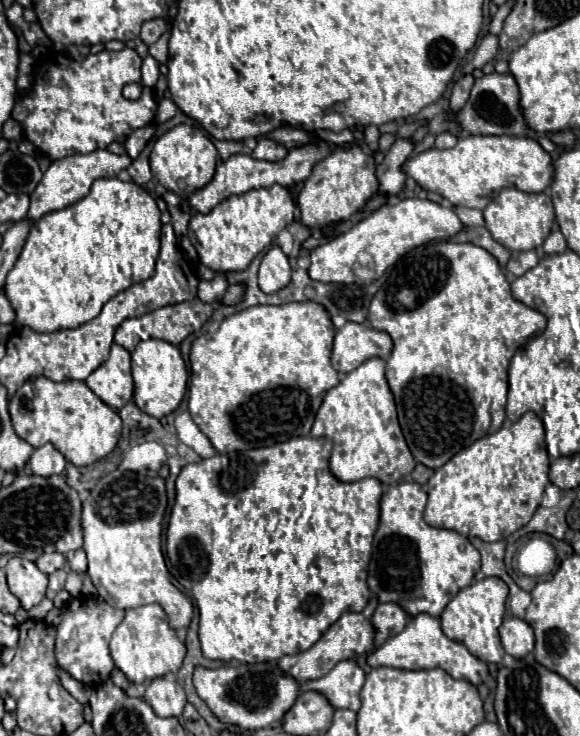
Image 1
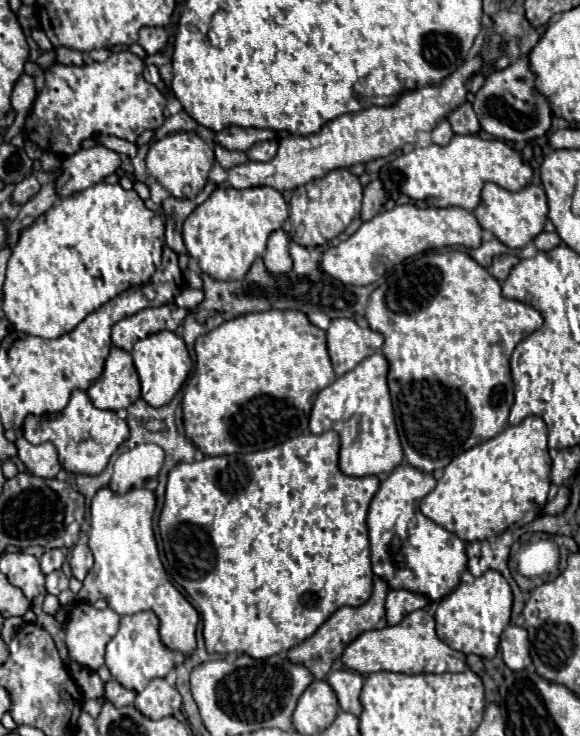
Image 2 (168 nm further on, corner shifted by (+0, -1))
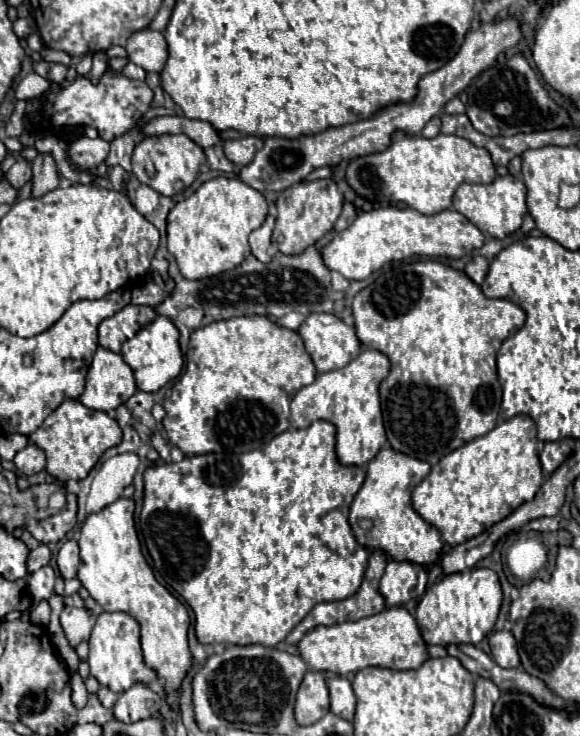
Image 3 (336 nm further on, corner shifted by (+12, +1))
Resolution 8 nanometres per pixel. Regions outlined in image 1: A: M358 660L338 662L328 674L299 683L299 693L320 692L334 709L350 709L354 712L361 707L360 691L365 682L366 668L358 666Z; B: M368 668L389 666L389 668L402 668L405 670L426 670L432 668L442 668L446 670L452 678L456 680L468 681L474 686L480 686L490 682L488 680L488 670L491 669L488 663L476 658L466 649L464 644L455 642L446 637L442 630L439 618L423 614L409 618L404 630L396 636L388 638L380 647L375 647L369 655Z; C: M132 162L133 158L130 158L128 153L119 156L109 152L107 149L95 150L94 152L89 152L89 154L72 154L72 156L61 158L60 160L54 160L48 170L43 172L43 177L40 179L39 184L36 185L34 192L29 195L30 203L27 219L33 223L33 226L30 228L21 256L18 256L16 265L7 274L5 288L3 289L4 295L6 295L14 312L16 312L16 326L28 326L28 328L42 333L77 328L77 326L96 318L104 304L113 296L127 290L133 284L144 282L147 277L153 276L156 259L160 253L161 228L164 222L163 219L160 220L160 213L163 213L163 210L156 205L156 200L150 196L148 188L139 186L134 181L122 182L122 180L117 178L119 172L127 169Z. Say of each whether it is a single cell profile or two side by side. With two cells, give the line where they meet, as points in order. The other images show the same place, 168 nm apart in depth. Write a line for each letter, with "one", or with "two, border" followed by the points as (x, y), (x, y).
A: one
B: one
C: two, border (116, 177), (99, 177), (81, 198), (62, 209), (49, 211), (33, 223)

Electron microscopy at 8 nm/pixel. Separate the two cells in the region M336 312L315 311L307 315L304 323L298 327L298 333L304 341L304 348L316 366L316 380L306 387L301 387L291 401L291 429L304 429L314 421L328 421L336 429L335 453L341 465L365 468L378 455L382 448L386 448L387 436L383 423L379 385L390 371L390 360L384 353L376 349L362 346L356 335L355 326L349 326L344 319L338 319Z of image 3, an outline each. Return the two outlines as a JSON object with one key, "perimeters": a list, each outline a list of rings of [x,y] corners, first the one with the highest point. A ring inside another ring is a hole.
{"perimeters":[[[[315,311],[307,315],[304,323],[298,327],[298,333],[304,341],[304,348],[314,361],[317,374],[340,369],[363,351],[361,341],[356,335],[355,326],[349,326],[344,319],[338,319],[336,312]]],[[[363,348],[360,355],[352,359],[350,363],[340,369],[317,374],[316,380],[306,387],[301,387],[291,401],[291,429],[304,429],[314,421],[328,421],[336,429],[335,453],[341,465],[365,468],[368,463],[378,455],[382,448],[386,448],[387,436],[383,423],[381,401],[379,397],[379,385],[387,377],[390,371],[390,360],[384,353],[376,349]]]]}

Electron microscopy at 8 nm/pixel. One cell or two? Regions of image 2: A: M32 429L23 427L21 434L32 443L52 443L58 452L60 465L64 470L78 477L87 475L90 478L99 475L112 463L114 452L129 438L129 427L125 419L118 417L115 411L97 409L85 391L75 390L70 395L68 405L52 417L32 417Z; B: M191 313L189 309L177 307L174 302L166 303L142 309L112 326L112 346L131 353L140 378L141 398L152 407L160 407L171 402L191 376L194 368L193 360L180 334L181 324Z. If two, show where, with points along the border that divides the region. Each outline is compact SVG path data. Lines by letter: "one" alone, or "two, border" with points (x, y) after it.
A: one
B: two, border (179, 331), (165, 329), (152, 332), (139, 339), (129, 351)

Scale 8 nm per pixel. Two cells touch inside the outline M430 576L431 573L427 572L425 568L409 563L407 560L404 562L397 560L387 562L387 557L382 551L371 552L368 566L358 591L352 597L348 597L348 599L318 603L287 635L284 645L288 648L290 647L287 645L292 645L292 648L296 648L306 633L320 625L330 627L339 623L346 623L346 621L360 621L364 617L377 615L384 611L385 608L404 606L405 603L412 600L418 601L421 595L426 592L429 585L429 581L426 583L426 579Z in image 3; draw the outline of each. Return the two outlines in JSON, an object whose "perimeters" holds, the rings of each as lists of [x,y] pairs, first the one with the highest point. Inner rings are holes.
{"perimeters":[[[[382,551],[371,552],[368,566],[358,591],[356,591],[352,597],[348,597],[348,599],[318,603],[318,605],[314,606],[312,611],[292,629],[292,632],[287,635],[284,645],[288,648],[290,647],[287,645],[292,645],[292,648],[296,648],[306,633],[309,633],[312,629],[316,629],[316,627],[320,625],[330,627],[339,623],[346,623],[346,621],[360,621],[360,619],[364,619],[364,617],[371,617],[371,615],[377,615],[381,611],[384,611],[385,601],[382,595],[380,595],[379,584],[380,579],[384,576],[386,564],[387,557]]],[[[392,560],[387,562],[384,576],[380,579],[379,592],[385,601],[385,608],[392,608],[398,606],[404,606],[408,601],[416,600],[424,595],[429,585],[429,581],[426,583],[426,579],[431,576],[431,573],[427,572],[425,568],[419,567],[407,562],[399,562]]]]}

